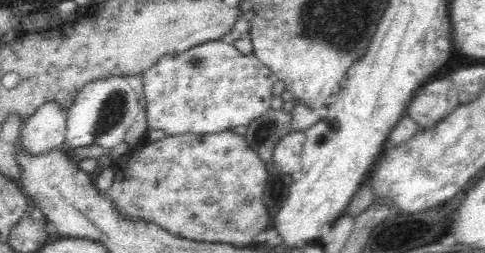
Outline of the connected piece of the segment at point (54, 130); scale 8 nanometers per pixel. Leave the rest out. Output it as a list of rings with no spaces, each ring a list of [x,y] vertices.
[[[54,101],[45,102],[25,120],[17,141],[18,149],[39,155],[64,148],[67,114],[68,110],[61,109]]]

